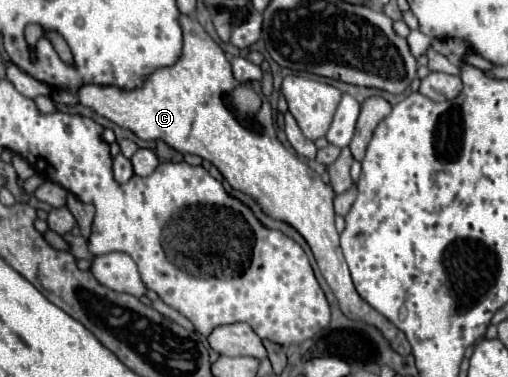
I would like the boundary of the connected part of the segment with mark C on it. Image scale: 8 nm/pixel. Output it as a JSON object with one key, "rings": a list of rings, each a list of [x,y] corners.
{"rings":[[[180,17],[182,25],[182,53],[178,61],[170,67],[160,67],[146,77],[142,87],[136,89],[120,89],[112,85],[94,85],[84,83],[78,87],[78,101],[98,115],[110,119],[112,123],[134,131],[144,141],[162,139],[170,147],[180,153],[200,155],[212,161],[226,181],[242,191],[252,195],[264,213],[274,219],[282,219],[290,223],[310,245],[316,263],[334,291],[340,309],[350,319],[362,319],[374,327],[378,327],[386,339],[390,339],[392,347],[400,355],[410,353],[410,343],[406,335],[394,327],[384,315],[374,311],[354,289],[350,279],[348,265],[344,261],[338,231],[334,227],[334,207],[332,199],[336,193],[344,193],[352,187],[350,179],[350,165],[354,161],[348,147],[340,151],[340,157],[330,165],[330,185],[326,185],[320,175],[310,169],[306,163],[296,159],[276,137],[272,129],[270,109],[262,107],[262,125],[254,121],[254,127],[244,127],[226,107],[224,95],[232,93],[238,87],[238,81],[232,75],[230,61],[226,59],[220,45],[202,29],[202,25],[188,17]]]}

